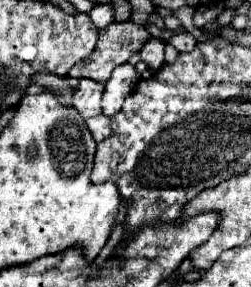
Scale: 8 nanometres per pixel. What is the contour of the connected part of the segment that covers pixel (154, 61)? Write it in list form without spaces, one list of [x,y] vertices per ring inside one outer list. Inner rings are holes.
[[[149,36],[141,48],[141,60],[149,66],[149,68],[161,68],[163,66],[163,40],[161,38],[155,38],[155,36]]]

